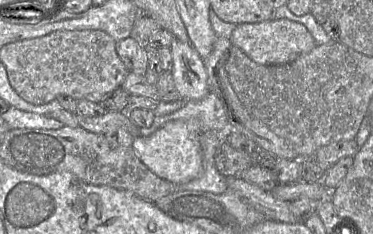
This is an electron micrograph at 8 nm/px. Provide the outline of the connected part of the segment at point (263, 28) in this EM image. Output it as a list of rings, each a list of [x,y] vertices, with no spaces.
[[[288,19],[238,24],[231,34],[230,41],[255,63],[268,66],[290,63],[316,46],[313,36],[304,25]]]

